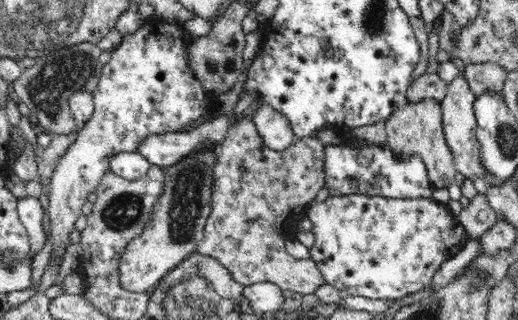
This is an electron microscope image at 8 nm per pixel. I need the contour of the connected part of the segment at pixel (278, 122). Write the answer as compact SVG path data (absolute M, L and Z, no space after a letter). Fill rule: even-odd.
M266 104L256 108L253 123L266 148L272 151L282 151L296 141L287 119Z

